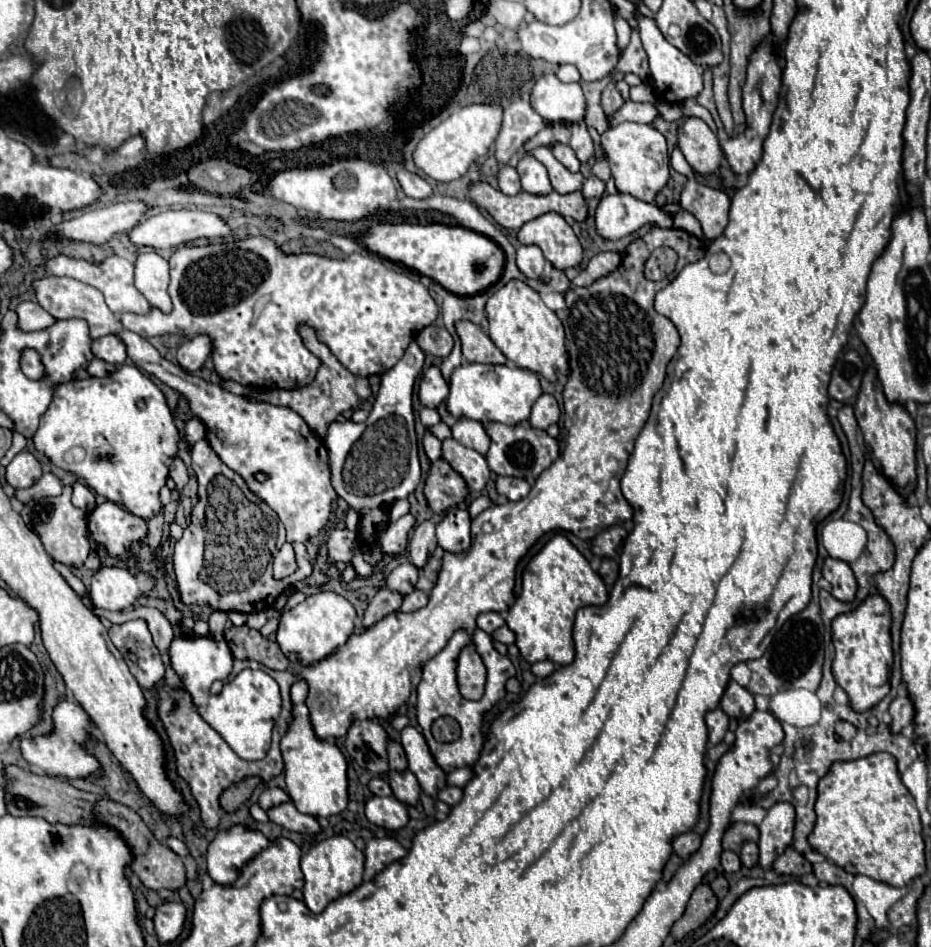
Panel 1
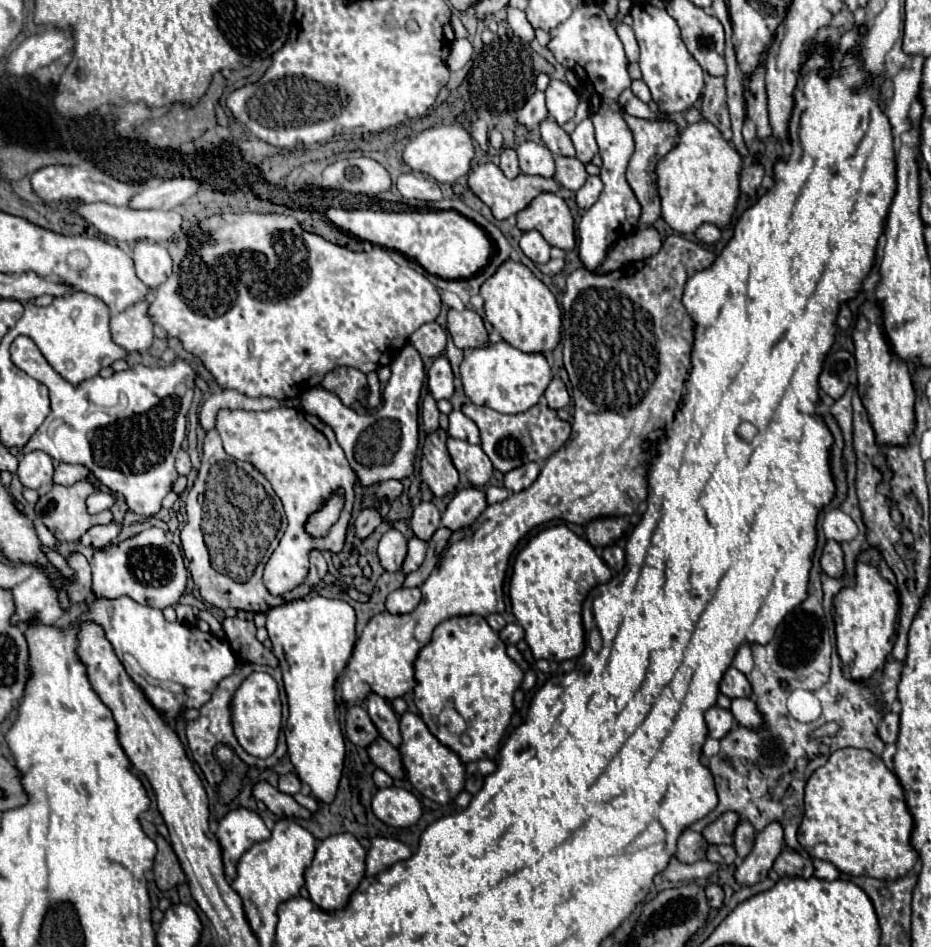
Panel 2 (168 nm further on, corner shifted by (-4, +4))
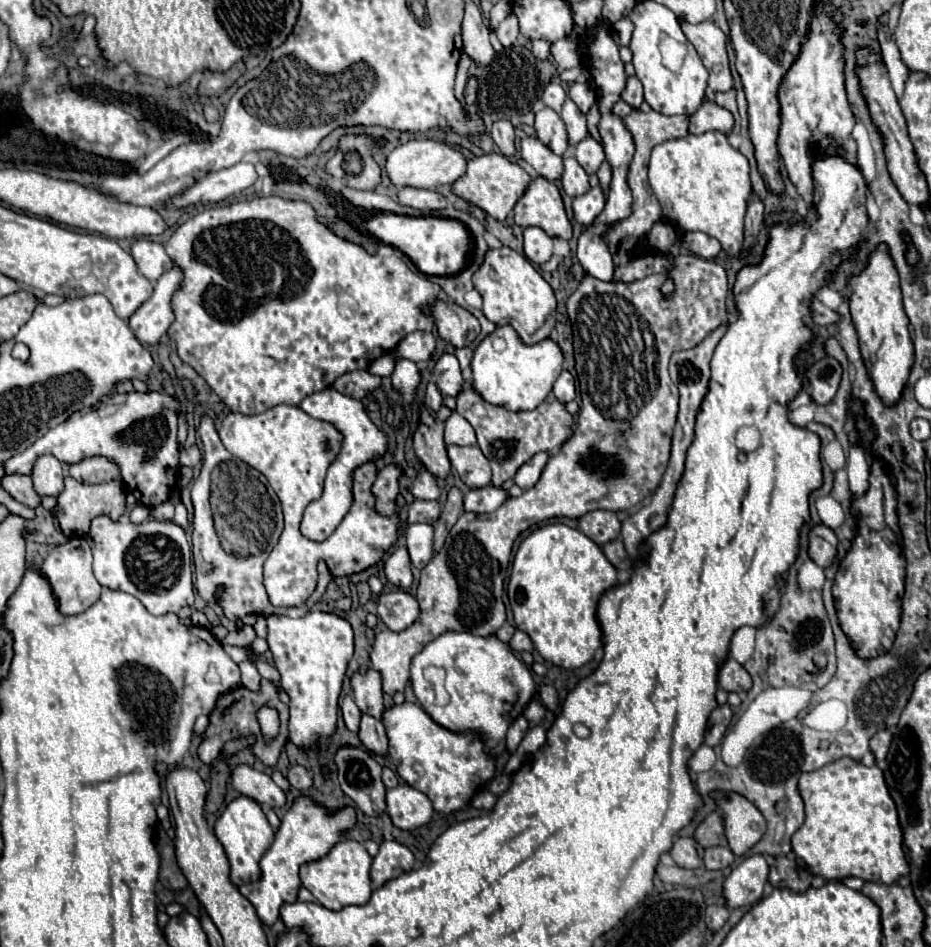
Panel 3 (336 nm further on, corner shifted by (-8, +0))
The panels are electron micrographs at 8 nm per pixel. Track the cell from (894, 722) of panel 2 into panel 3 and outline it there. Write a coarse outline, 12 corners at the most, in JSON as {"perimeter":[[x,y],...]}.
{"perimeter":[[887,729],[873,735],[869,747],[877,761],[885,759],[891,743]]}

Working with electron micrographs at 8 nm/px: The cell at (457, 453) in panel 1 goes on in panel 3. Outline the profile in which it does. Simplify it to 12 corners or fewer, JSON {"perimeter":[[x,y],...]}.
{"perimeter":[[451,445],[451,467],[467,487],[491,483],[489,461],[477,445]]}

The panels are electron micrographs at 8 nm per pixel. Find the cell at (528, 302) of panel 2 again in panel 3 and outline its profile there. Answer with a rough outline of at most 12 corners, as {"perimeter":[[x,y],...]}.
{"perimeter":[[489,249],[473,273],[483,313],[539,343],[555,295],[527,257]]}

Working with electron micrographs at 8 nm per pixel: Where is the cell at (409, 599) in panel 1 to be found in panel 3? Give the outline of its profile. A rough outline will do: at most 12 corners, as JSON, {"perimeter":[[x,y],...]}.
{"perimeter":[[405,591],[379,597],[379,617],[403,631],[419,617],[419,603]]}

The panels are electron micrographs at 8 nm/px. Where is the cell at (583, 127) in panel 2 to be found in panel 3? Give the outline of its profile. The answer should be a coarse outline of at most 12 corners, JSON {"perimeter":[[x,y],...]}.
{"perimeter":[[593,137],[575,147],[585,173],[597,173],[605,161],[603,147]]}

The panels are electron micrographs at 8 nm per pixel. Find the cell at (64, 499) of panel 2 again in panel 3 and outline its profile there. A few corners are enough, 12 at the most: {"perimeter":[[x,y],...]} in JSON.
{"perimeter":[[65,477],[57,519],[83,537],[97,515],[125,513],[121,481],[85,485]]}

